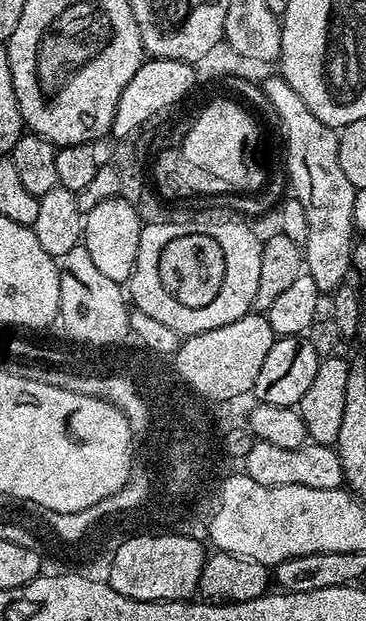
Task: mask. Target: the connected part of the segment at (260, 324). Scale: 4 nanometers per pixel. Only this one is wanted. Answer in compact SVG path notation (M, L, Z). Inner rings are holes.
M262 312L246 313L233 323L225 323L225 327L183 337L173 354L174 376L179 376L179 381L192 394L200 398L208 397L211 401L231 401L234 397L245 396L246 393L248 396L255 388L257 374L261 372L265 355L269 355L269 347L273 347L275 340L277 334L273 327L269 327Z

